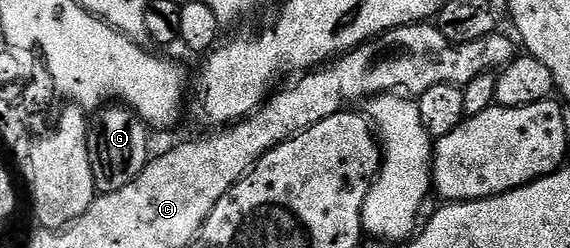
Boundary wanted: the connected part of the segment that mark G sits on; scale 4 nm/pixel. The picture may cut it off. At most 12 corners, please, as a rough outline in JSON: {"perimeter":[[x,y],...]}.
{"perimeter":[[127,106],[95,114],[88,150],[99,194],[121,190],[152,155]]}

